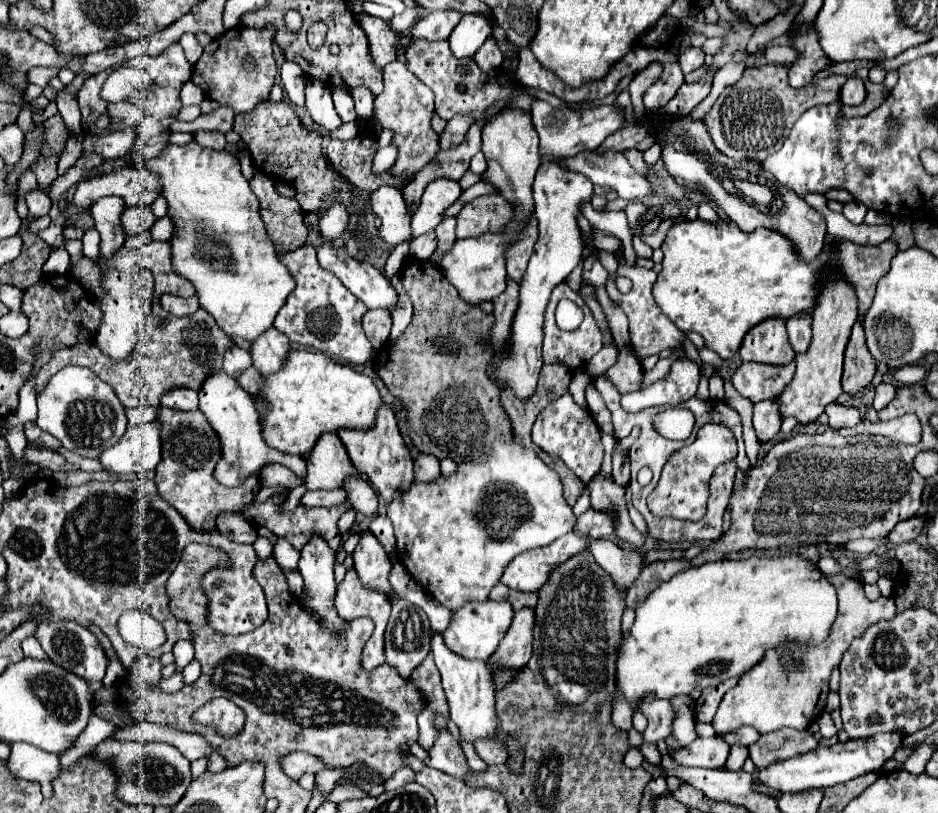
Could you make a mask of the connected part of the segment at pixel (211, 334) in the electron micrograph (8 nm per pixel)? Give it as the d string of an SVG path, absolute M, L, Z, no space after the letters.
M159 298L153 300L153 312L147 316L145 330L139 336L139 342L135 344L135 352L131 352L129 360L111 360L109 356L103 356L101 348L89 340L83 344L75 344L71 348L61 348L53 354L51 362L41 368L37 374L37 392L43 390L47 380L65 366L87 366L91 368L103 382L107 382L123 406L135 408L139 404L143 406L159 406L159 398L171 390L171 388L193 388L199 390L203 380L209 372L223 366L223 354L225 350L233 346L229 336L215 324L213 316L209 316L205 310L197 310L191 316L171 316L169 312L163 312Z

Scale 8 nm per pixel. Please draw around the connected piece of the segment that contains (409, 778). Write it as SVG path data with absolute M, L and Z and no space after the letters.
M403 767L385 781L386 791L395 790L415 781L415 772L409 767Z

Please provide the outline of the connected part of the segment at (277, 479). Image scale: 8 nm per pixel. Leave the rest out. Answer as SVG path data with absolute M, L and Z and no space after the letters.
M269 464L269 466L265 466L261 470L261 474L259 474L259 480L261 480L263 488L275 486L275 484L283 484L285 488L293 490L293 488L297 488L297 486L303 484L303 480L295 472L291 472L289 468L285 468L281 464Z

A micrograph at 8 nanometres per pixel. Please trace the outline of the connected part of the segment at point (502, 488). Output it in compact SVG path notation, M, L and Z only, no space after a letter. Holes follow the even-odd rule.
M511 434L509 440L499 436L485 462L463 462L457 466L455 474L447 478L441 476L439 480L433 480L433 484L413 480L407 494L387 506L387 516L395 528L395 550L401 564L425 592L449 610L457 610L465 602L485 602L509 560L525 550L551 544L575 526L575 516L563 498L559 476L535 454L533 448L523 446L515 434ZM487 484L495 486L495 490L487 492Z

